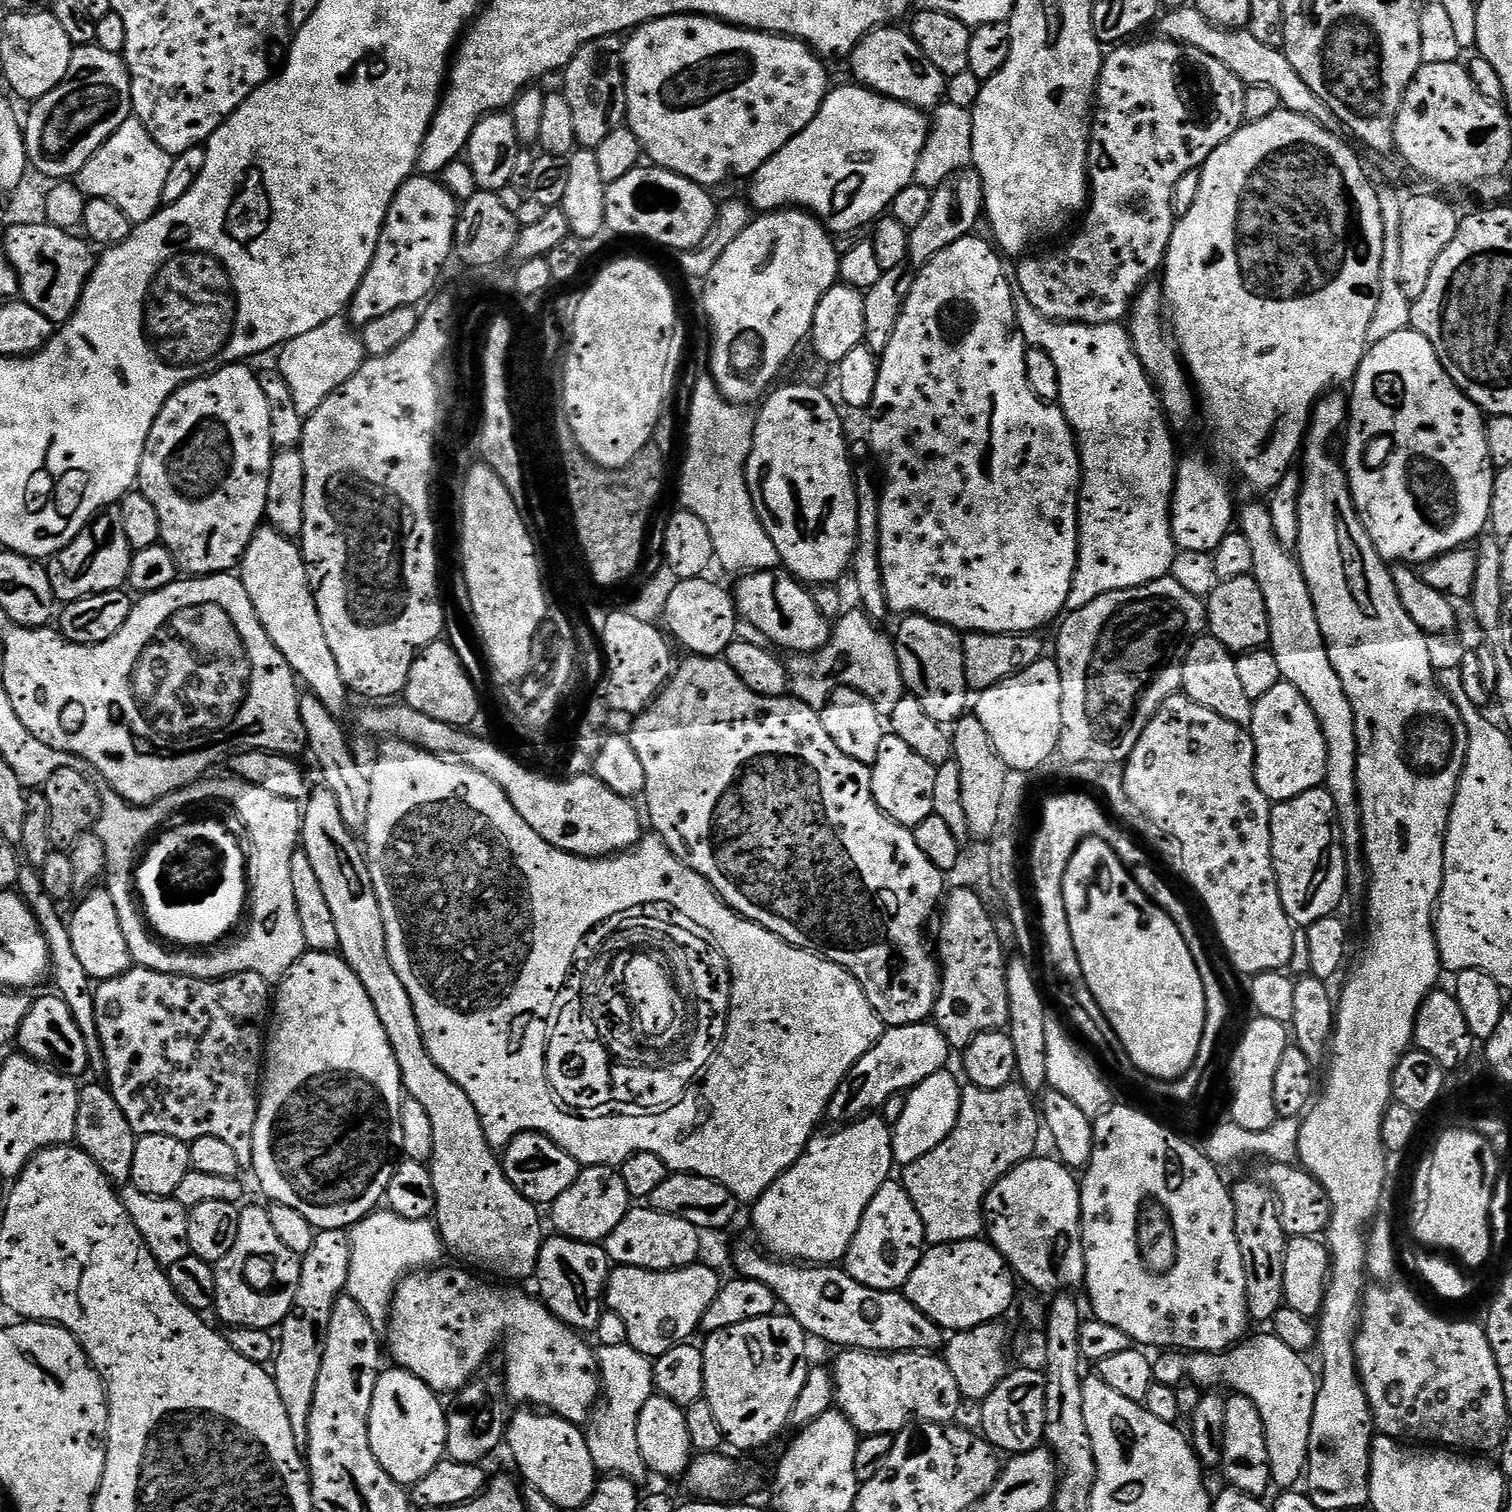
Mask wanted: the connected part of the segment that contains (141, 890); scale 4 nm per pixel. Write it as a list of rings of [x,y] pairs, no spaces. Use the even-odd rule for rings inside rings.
[[[200,820],[197,824],[184,824],[181,828],[172,828],[169,827],[167,831],[168,833],[165,836],[157,835],[155,837],[156,845],[153,846],[152,849],[149,850],[148,853],[143,853],[142,859],[139,861],[138,867],[134,873],[134,884],[138,889],[139,899],[142,901],[142,912],[146,917],[147,923],[151,925],[153,929],[165,941],[173,940],[173,945],[176,946],[204,946],[200,944],[212,944],[215,940],[220,940],[224,935],[227,934],[228,931],[231,930],[232,927],[235,926],[236,923],[240,920],[240,915],[245,915],[246,912],[246,901],[250,896],[250,880],[246,875],[246,852],[240,849],[240,844],[235,840],[234,837],[231,836],[230,833],[227,832],[226,829],[223,828],[220,824],[215,824],[212,820]]]

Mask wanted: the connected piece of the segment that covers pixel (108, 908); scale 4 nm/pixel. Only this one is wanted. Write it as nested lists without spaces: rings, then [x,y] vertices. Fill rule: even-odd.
[[[93,886],[83,893],[80,905],[73,910],[68,920],[70,930],[70,943],[74,945],[74,954],[78,954],[78,962],[86,969],[86,974],[94,982],[118,978],[126,974],[133,967],[130,949],[126,946],[126,938],[122,935],[122,925],[118,922],[118,910],[114,907],[114,898],[110,898],[107,887]]]

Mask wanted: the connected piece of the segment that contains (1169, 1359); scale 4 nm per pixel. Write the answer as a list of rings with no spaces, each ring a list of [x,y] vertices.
[[[1275,1334],[1268,1336],[1252,1336],[1240,1341],[1239,1344],[1228,1349],[1226,1354],[1219,1352],[1190,1352],[1183,1350],[1168,1350],[1155,1357],[1152,1365],[1152,1375],[1157,1384],[1171,1384],[1179,1386],[1185,1382],[1191,1382],[1201,1389],[1212,1390],[1215,1384],[1224,1383],[1226,1387],[1237,1396],[1245,1396],[1258,1406],[1262,1414],[1262,1422],[1266,1426],[1266,1442],[1268,1443],[1268,1457],[1272,1463],[1272,1483],[1277,1489],[1292,1490],[1296,1484],[1305,1479],[1308,1466],[1308,1447],[1310,1446],[1310,1430],[1314,1418],[1314,1406],[1316,1405],[1316,1390],[1318,1376],[1312,1368],[1303,1360],[1305,1358],[1299,1351],[1292,1349],[1282,1342]]]

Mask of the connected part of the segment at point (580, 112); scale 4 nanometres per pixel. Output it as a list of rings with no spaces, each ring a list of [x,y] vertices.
[[[619,35],[603,36],[586,42],[563,69],[562,91],[574,117],[574,134],[577,145],[584,150],[594,150],[613,130],[625,123],[626,82],[624,81],[624,40]]]

